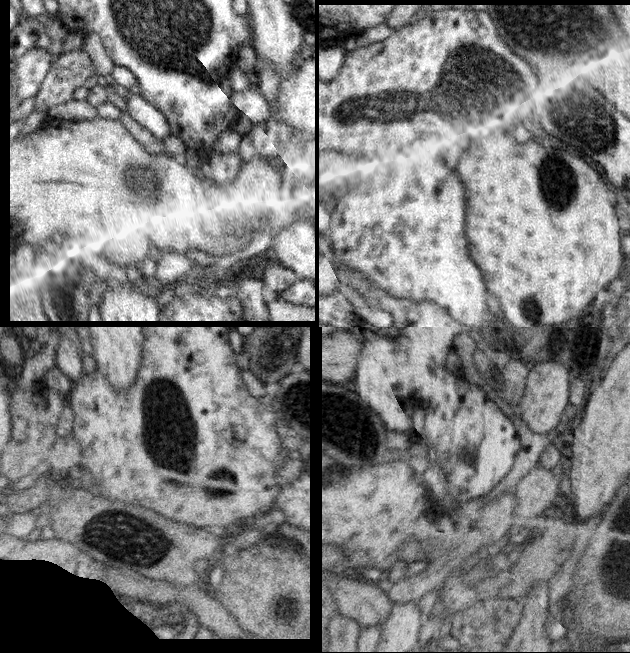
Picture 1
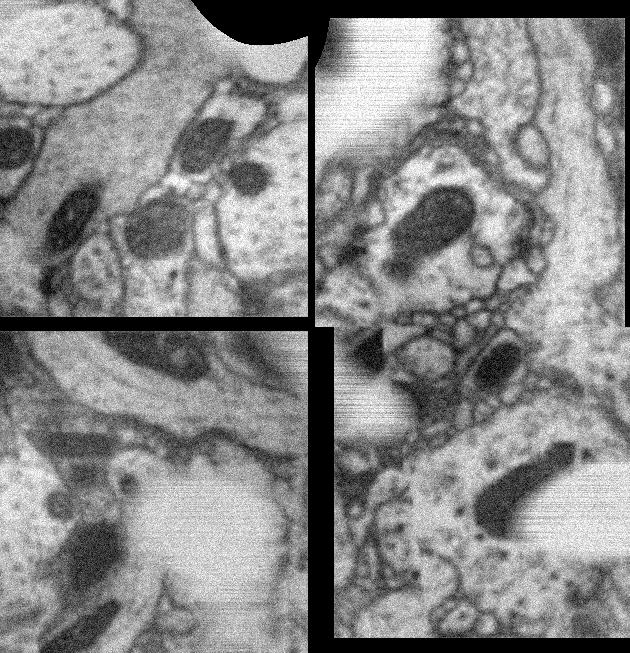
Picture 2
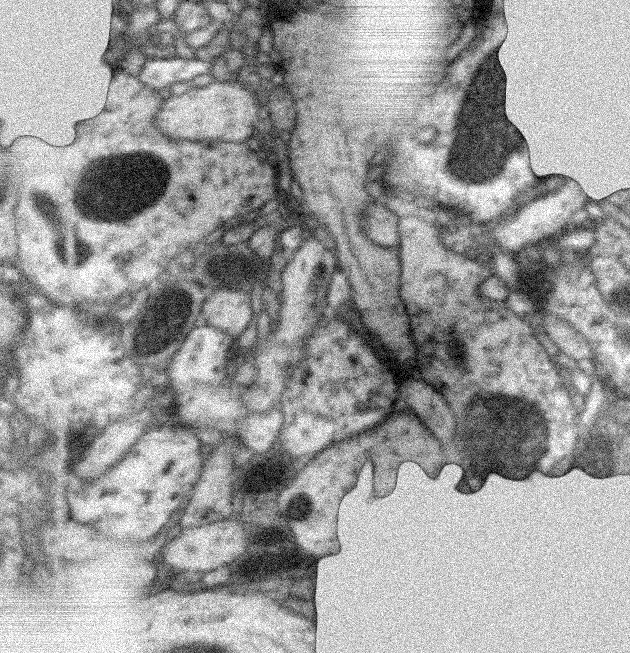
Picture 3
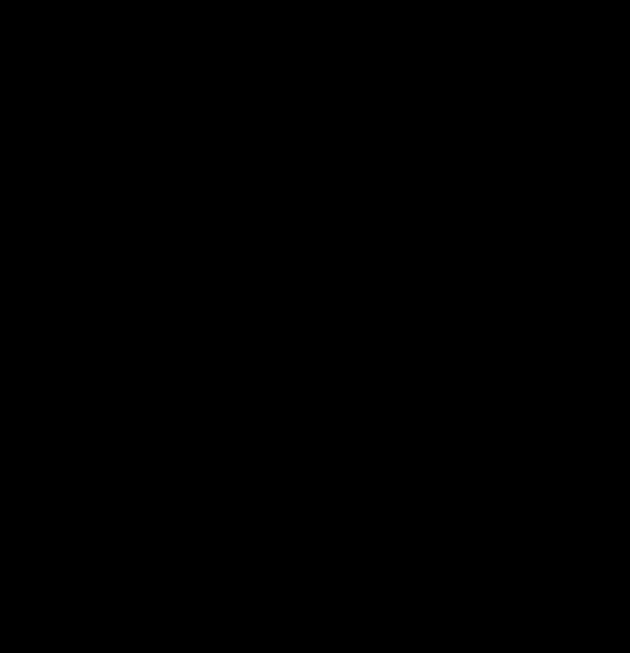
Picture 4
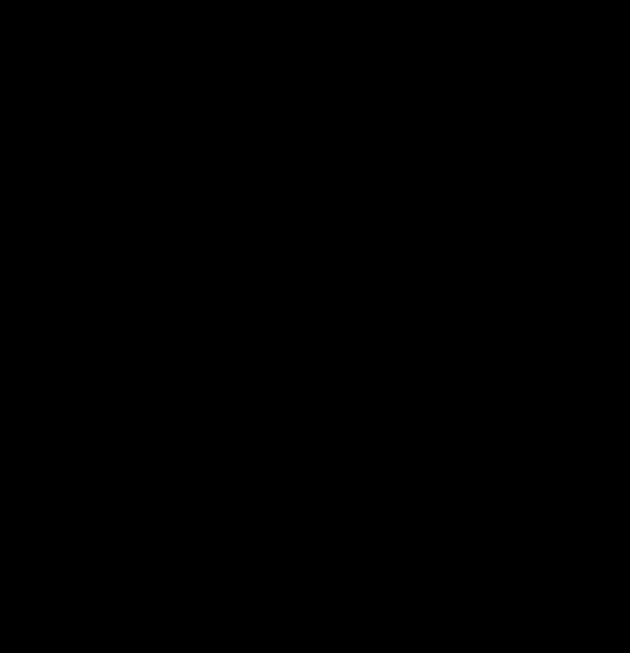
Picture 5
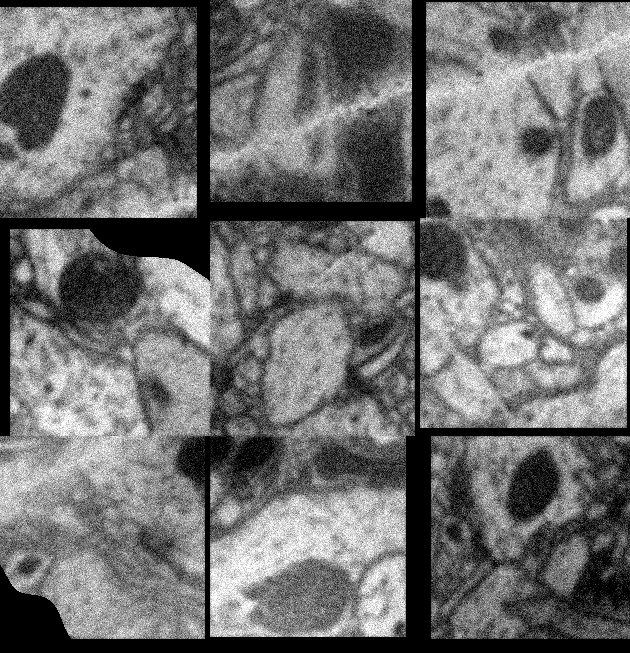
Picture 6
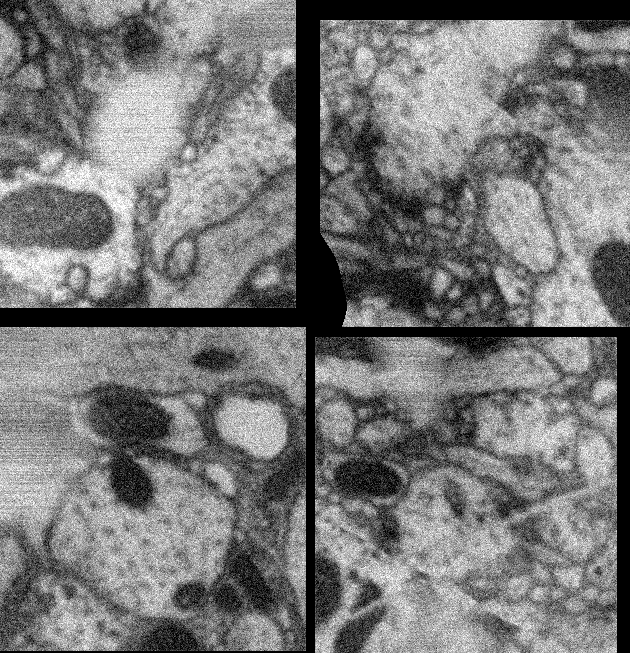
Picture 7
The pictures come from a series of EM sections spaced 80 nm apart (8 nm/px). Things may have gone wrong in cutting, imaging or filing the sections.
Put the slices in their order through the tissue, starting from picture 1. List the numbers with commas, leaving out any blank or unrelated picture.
1, 3, 7, 2, 6

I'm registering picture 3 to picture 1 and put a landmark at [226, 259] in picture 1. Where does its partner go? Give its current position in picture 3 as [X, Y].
[301, 191]

